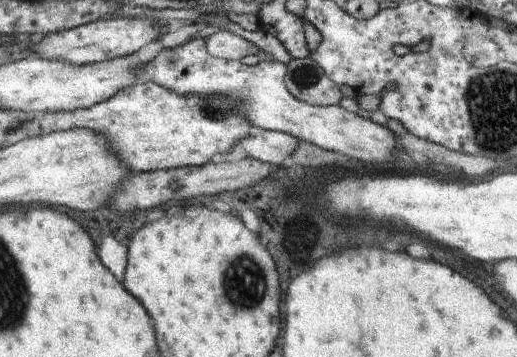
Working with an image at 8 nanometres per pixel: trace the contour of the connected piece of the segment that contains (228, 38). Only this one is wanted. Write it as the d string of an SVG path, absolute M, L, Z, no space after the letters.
M229 31L213 33L205 38L205 43L209 55L229 61L239 61L249 55L258 55L260 51L255 43Z

